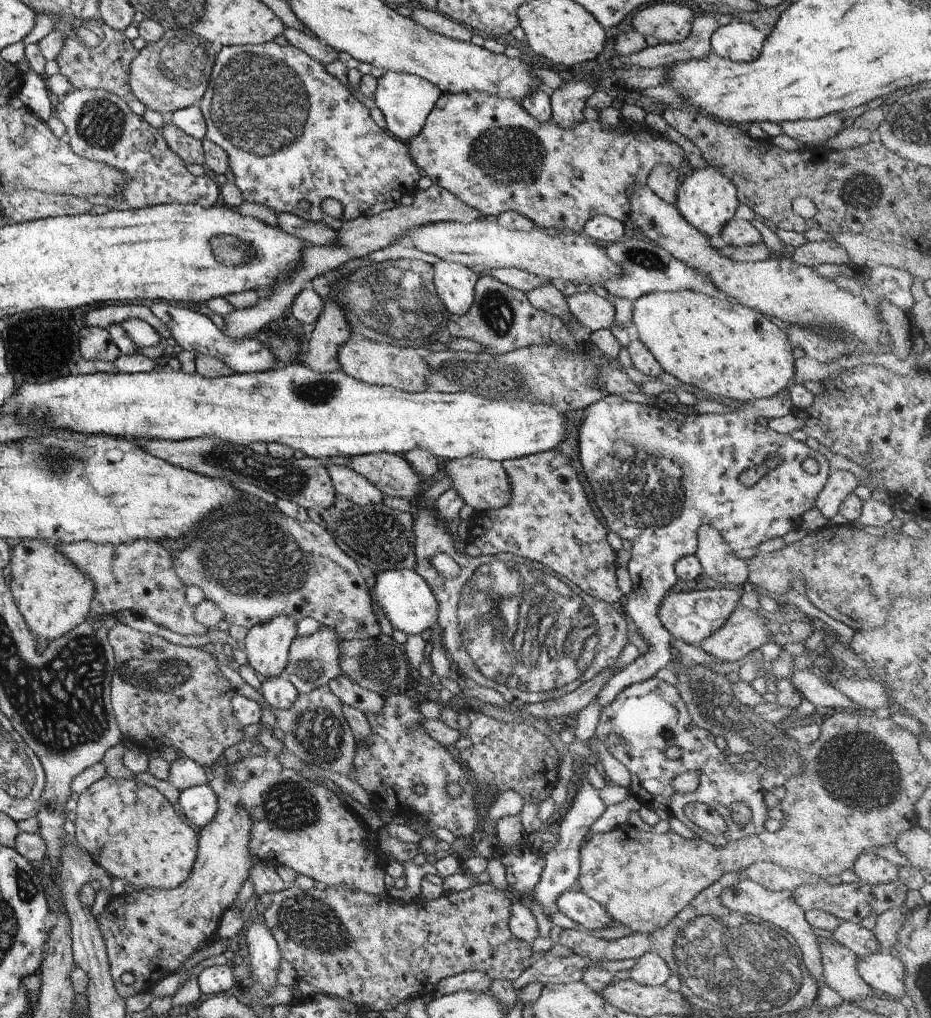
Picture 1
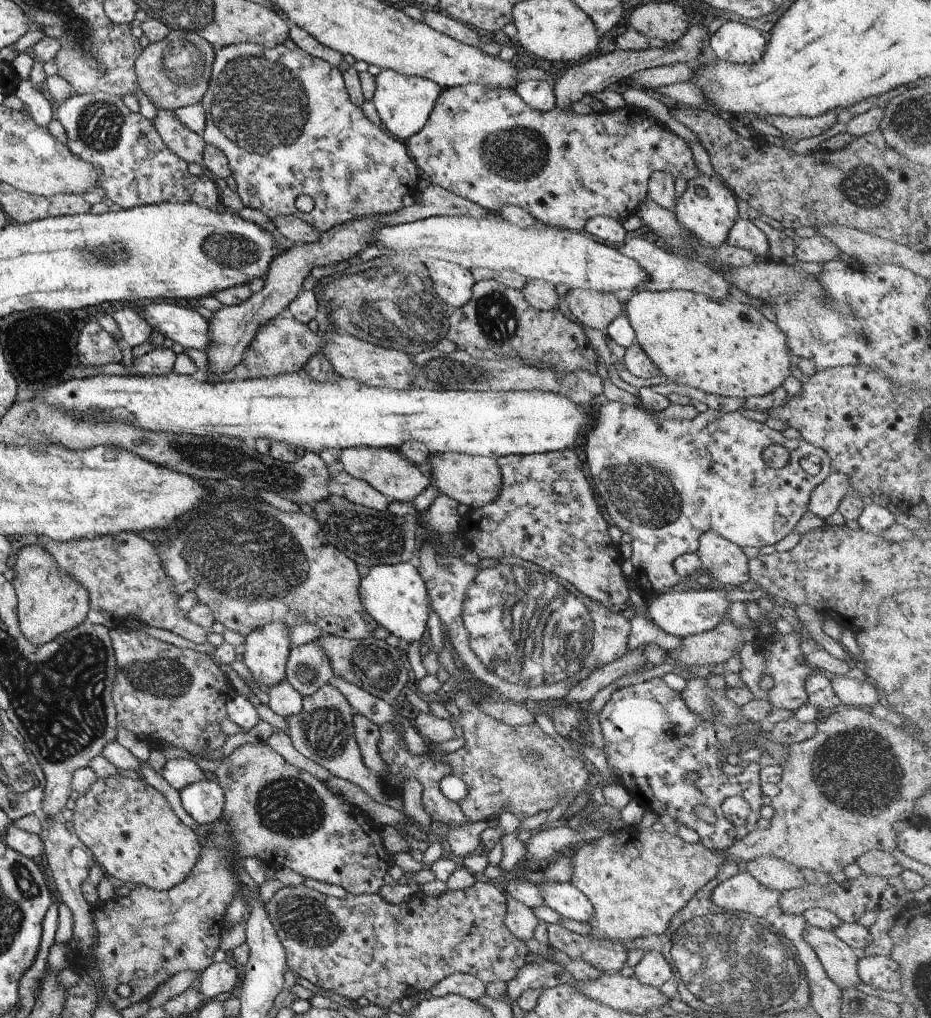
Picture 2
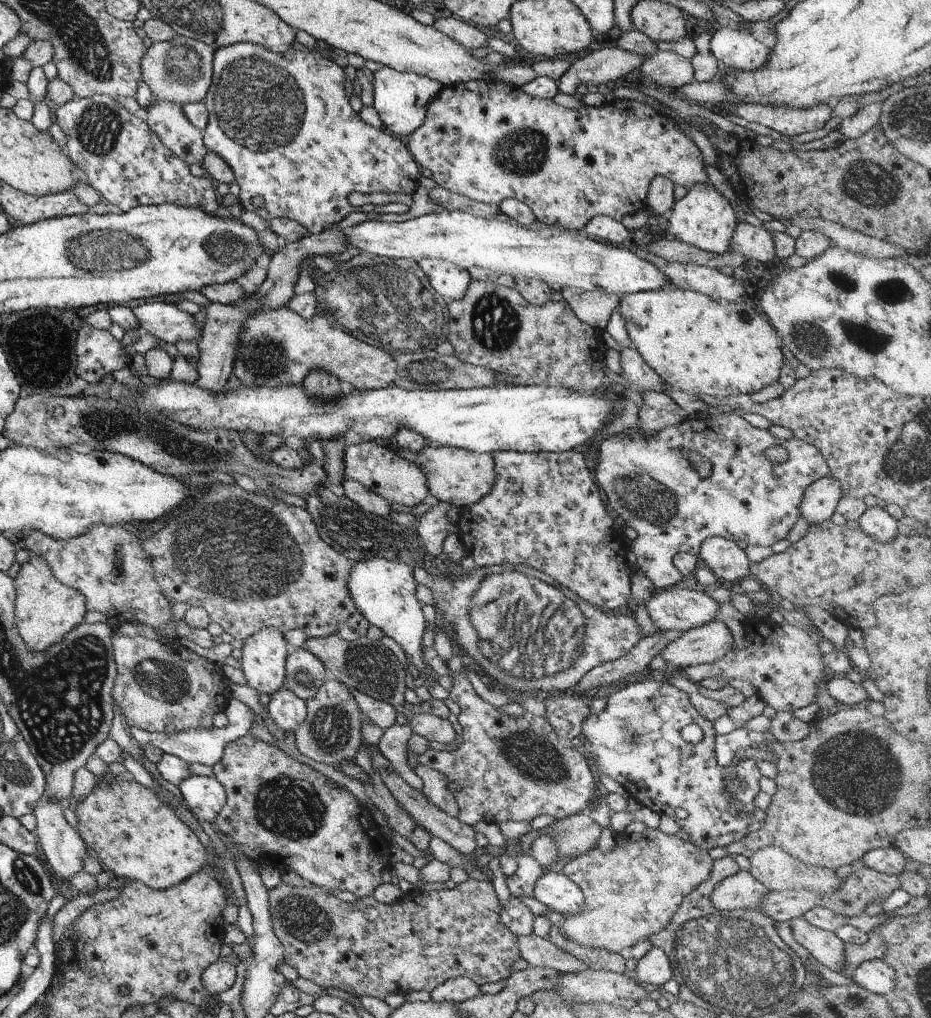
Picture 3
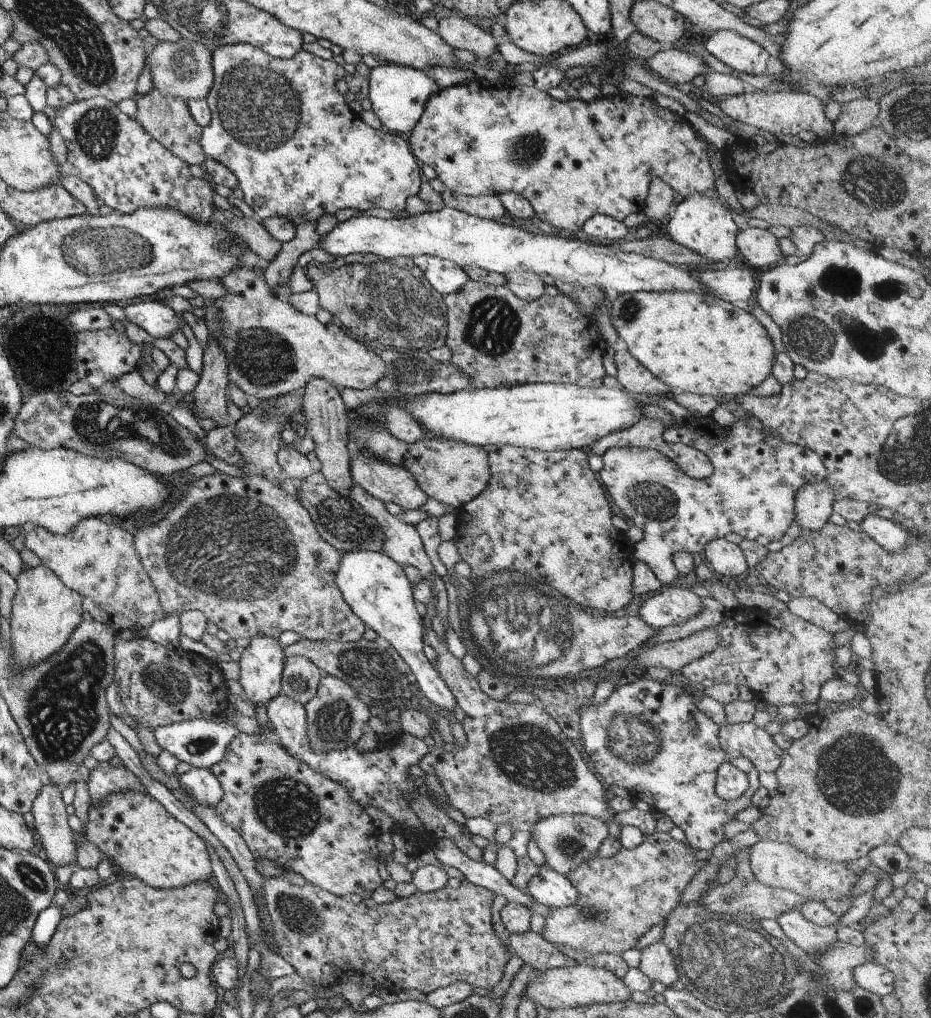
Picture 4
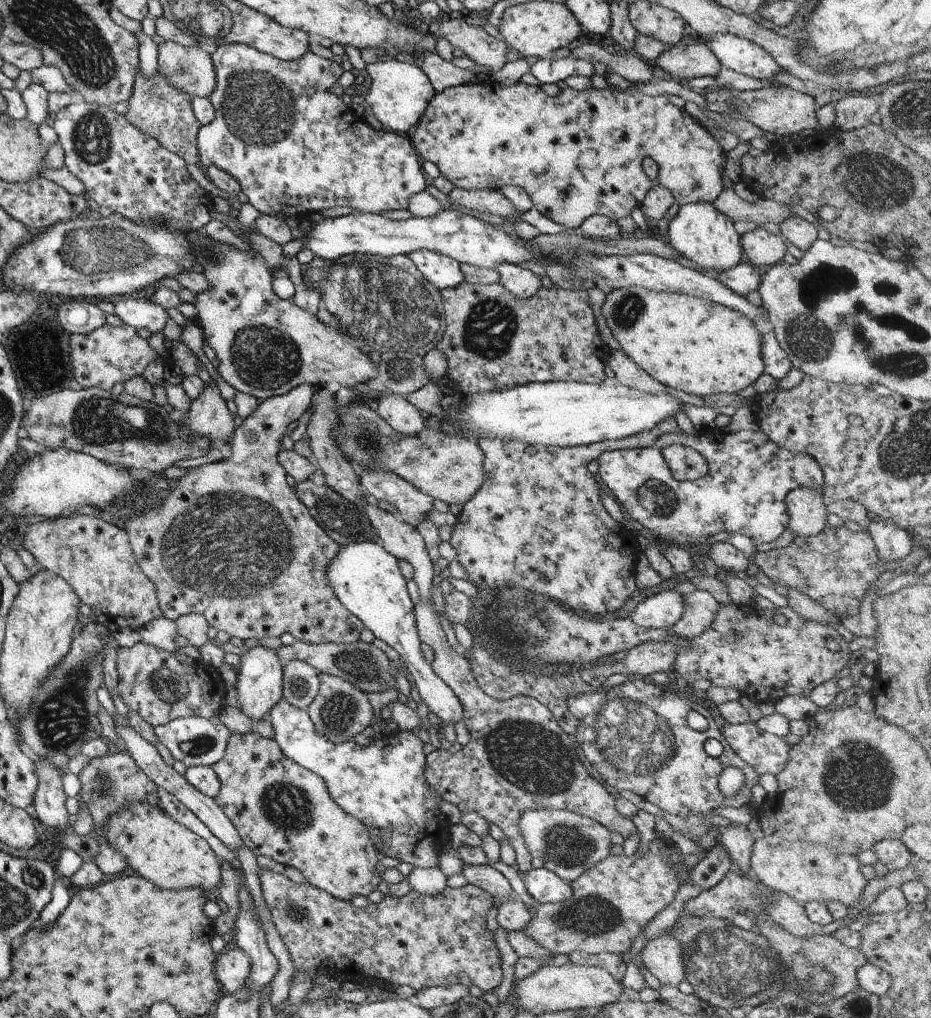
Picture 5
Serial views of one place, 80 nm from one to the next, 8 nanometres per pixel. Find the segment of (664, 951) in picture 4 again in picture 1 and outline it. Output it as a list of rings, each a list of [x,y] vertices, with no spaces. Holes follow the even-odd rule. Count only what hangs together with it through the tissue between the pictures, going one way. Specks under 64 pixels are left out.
[[[653,953],[642,954],[632,968],[629,969],[629,979],[637,984],[648,987],[658,987],[663,985],[669,978],[670,970],[666,962]]]

